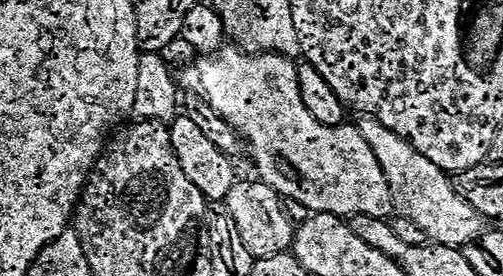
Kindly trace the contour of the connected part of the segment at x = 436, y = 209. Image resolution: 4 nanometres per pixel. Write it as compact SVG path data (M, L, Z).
M368 121L365 124L365 127L362 127L362 134L364 140L374 149L374 157L378 157L378 165L382 165L382 173L386 173L395 214L397 216L400 214L406 222L413 223L428 238L425 240L431 241L435 246L463 249L472 244L474 212L461 194L459 197L452 188L452 183L448 180L451 178L379 123Z

